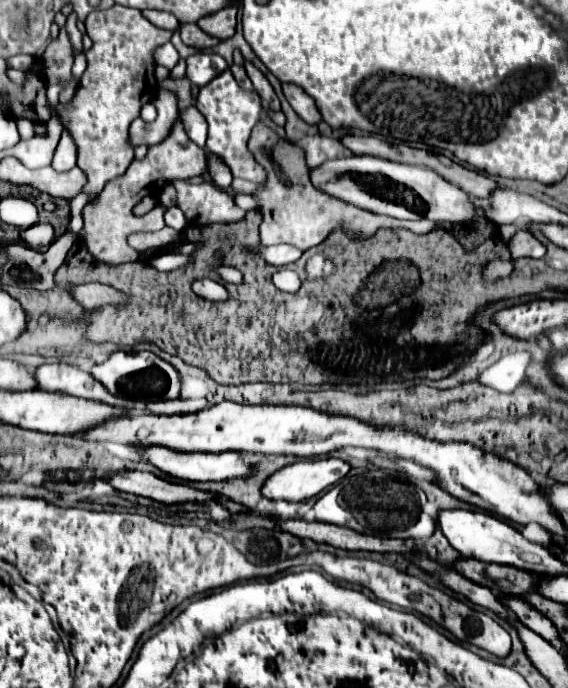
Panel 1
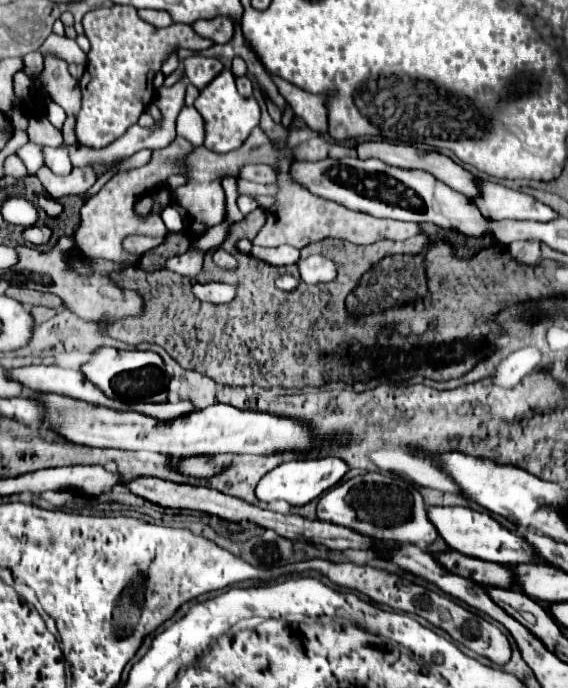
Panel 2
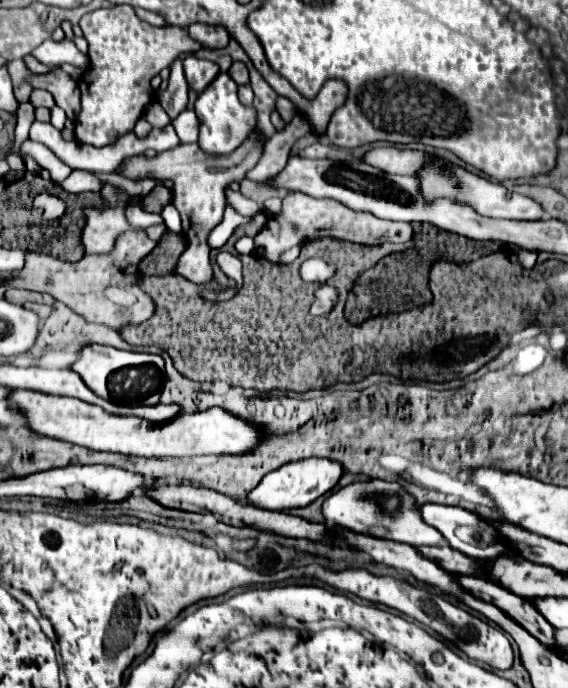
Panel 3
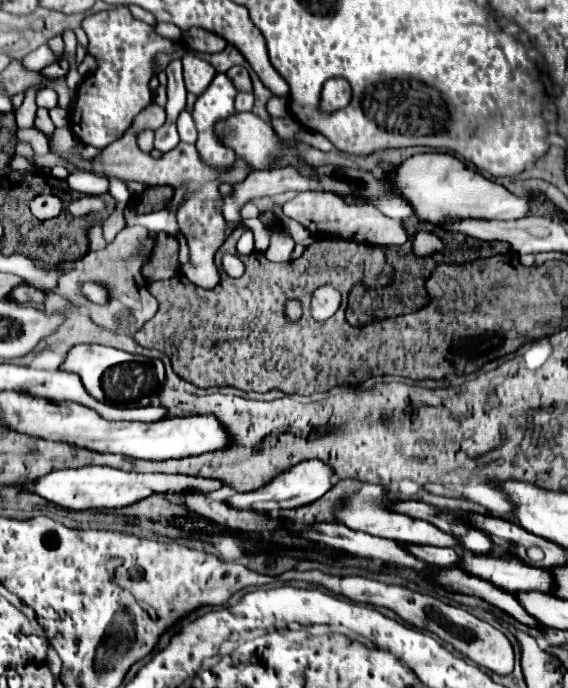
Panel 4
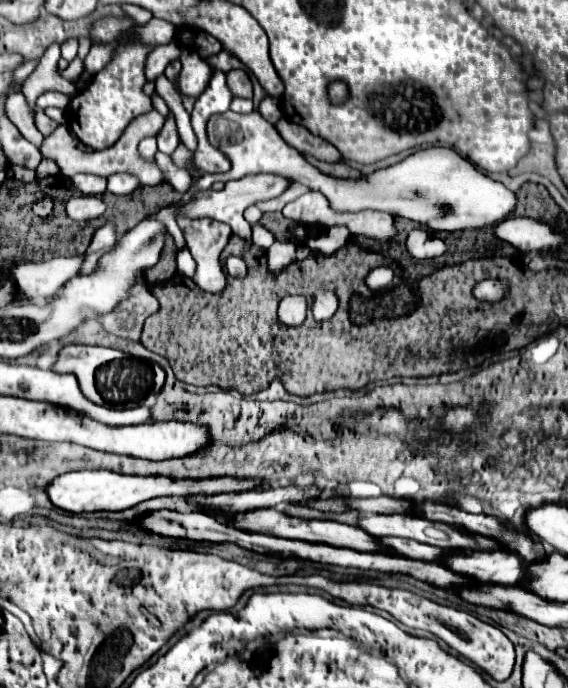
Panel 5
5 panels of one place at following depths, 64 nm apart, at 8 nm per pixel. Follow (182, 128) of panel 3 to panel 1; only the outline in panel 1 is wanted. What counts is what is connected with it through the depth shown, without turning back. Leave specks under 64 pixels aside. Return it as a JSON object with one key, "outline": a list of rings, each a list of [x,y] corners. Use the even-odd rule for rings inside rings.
{"outline":[[[188,108],[182,112],[182,124],[186,134],[192,138],[192,142],[196,142],[200,148],[204,148],[206,142],[206,120],[202,118],[202,114],[196,108]]]}

